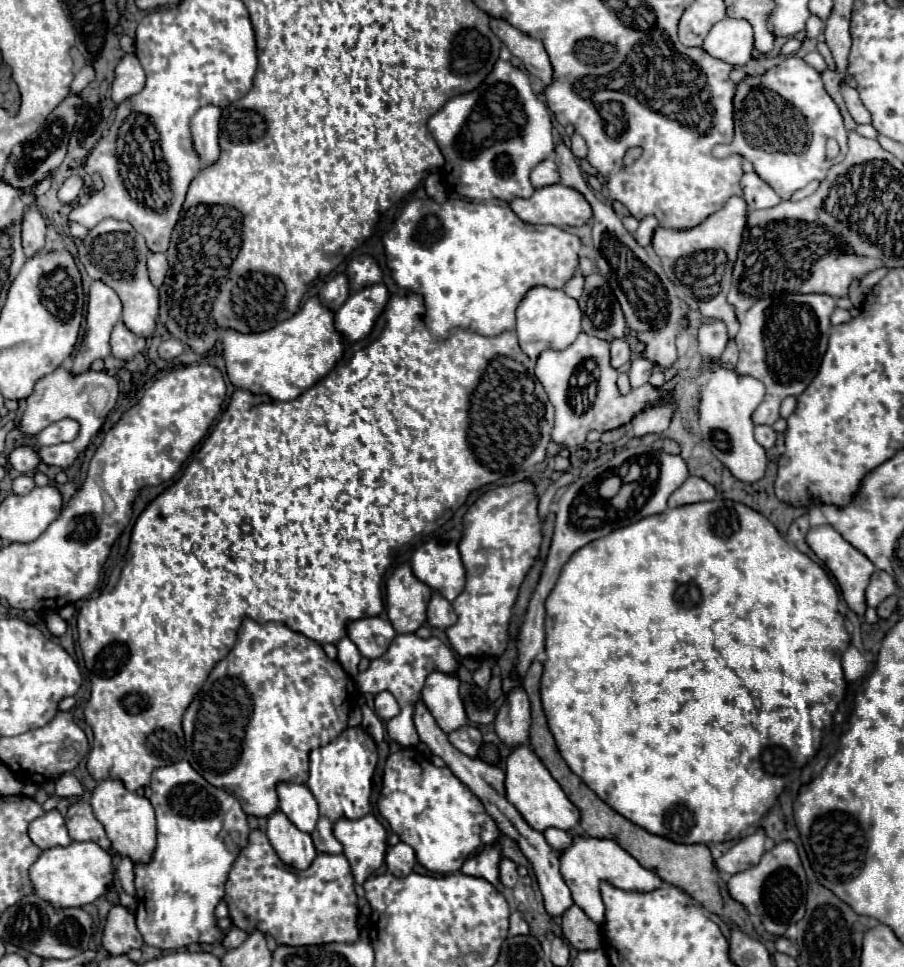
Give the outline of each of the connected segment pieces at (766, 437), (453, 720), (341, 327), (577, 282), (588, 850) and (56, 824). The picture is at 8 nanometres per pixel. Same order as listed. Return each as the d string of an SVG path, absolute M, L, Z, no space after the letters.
M755 426L755 440L765 450L769 450L769 448L775 446L775 438L777 438L777 434L775 434L775 430L771 426Z
M431 672L425 680L425 688L421 692L425 706L437 720L439 728L449 734L467 724L467 714L463 700L459 696L459 678L455 674Z
M371 284L353 292L347 302L335 312L335 326L343 334L345 342L357 342L365 338L375 324L375 318L387 306L389 292L385 284Z
M577 272L567 284L565 284L565 294L567 296L571 296L571 298L575 298L575 300L579 300L581 298L581 294L583 294L583 276L581 276L581 272Z
M575 836L573 844L563 850L561 854L561 874L573 894L573 902L595 922L599 924L599 928L603 926L603 918L605 918L605 906L599 894L599 886L601 882L611 882L611 886L619 888L619 890L627 890L627 892L651 892L651 890L659 890L659 886L663 886L663 880L643 868L631 854L627 854L623 848L619 848L613 840L597 840L597 838L581 838Z
M57 810L45 812L29 826L29 838L41 848L53 848L53 846L67 846L71 844L71 838L65 828L65 820Z

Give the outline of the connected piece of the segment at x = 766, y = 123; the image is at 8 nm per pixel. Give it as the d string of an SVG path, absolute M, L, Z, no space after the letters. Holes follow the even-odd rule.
M799 56L783 58L771 70L767 70L759 76L749 76L741 84L737 84L733 106L735 106L735 138L727 146L729 154L741 154L745 160L749 160L753 164L755 172L769 186L773 186L775 192L783 200L791 198L793 192L801 190L811 180L823 180L827 170L833 164L843 162L843 158L847 154L847 130L843 126L843 116L839 112L839 106L825 92L821 74ZM829 138L837 140L839 148L841 148L839 156L833 160L825 160L825 144Z

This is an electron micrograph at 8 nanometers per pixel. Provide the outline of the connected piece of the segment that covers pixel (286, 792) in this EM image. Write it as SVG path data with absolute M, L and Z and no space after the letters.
M281 782L277 786L279 794L279 810L303 832L313 832L319 808L317 800L313 798L311 790L305 784L293 784L293 782Z

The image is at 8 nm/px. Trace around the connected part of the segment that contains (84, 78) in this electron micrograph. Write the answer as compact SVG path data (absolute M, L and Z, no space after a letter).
M87 64L87 66L83 66L81 70L79 70L79 74L75 76L75 80L73 80L73 84L71 84L71 92L81 92L89 82L93 82L95 80L95 68L93 68L93 64Z

